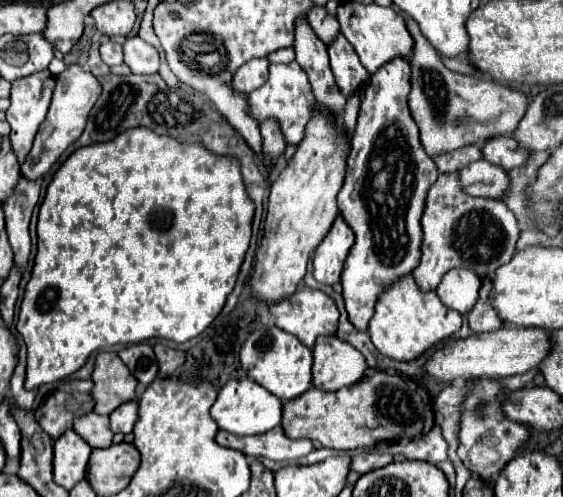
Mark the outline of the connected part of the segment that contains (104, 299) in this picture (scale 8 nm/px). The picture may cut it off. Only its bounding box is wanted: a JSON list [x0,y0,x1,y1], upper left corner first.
[17,126,255,390]

